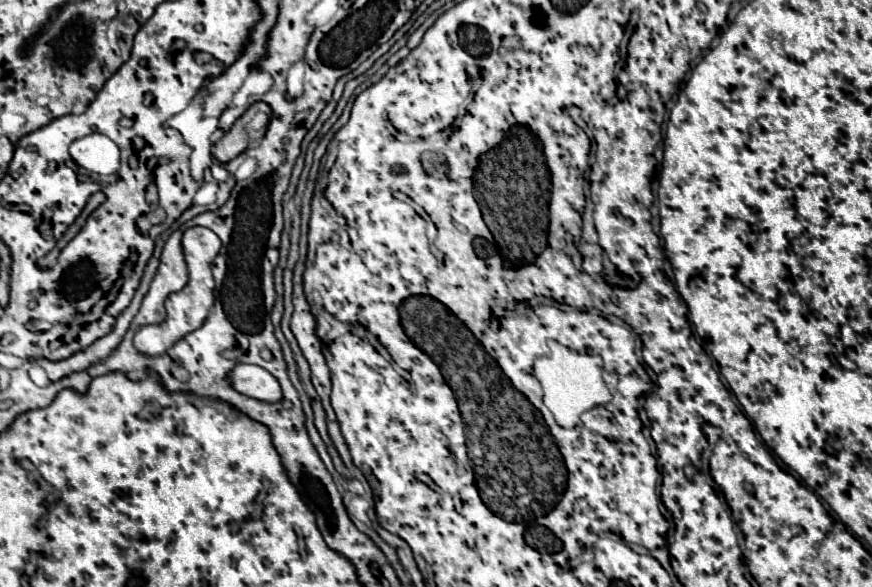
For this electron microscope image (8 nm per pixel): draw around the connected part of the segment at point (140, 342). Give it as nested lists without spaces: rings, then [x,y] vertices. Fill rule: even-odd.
[[[191,227],[183,233],[183,253],[185,253],[185,263],[189,267],[189,285],[179,291],[171,293],[165,299],[167,307],[167,321],[158,325],[144,326],[139,330],[133,339],[133,345],[139,353],[149,355],[149,357],[159,357],[163,355],[175,343],[179,341],[185,333],[197,329],[203,319],[209,315],[209,309],[213,307],[213,273],[211,273],[211,263],[217,257],[221,249],[221,239],[205,227]]]

